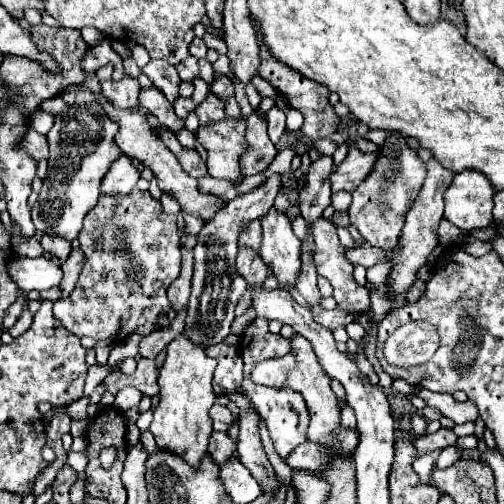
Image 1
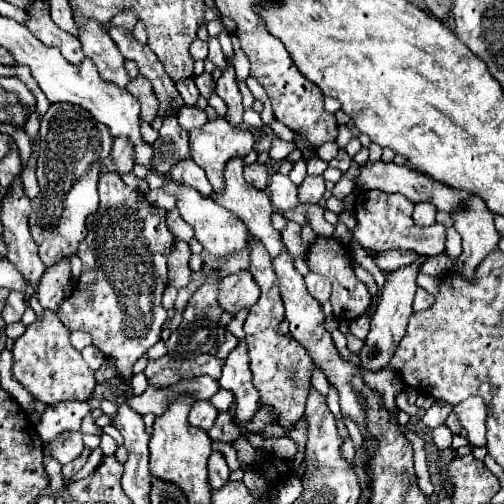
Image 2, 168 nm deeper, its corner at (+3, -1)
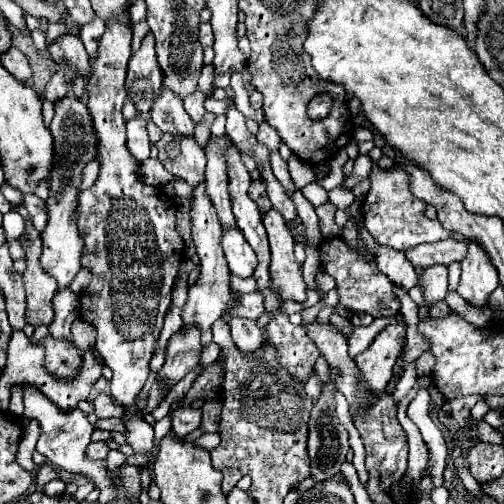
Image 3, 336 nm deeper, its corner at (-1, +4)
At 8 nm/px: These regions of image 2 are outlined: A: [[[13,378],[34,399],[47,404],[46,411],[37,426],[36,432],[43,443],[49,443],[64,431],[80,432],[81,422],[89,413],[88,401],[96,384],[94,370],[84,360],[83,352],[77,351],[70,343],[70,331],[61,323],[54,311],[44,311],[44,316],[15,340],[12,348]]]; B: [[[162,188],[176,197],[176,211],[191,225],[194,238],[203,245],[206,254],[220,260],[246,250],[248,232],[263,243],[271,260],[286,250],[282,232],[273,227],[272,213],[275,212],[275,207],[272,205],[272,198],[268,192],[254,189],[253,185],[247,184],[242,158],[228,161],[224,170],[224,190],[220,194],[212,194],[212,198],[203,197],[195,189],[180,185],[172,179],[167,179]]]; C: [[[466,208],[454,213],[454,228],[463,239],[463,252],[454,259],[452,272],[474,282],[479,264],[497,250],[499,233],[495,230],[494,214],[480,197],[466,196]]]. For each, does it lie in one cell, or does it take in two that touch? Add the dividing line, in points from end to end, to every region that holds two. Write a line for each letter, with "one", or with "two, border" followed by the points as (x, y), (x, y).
A: two, border (86, 402), (62, 401), (47, 404)
B: two, border (212, 197), (218, 204), (230, 210), (246, 226), (248, 231)
C: one

